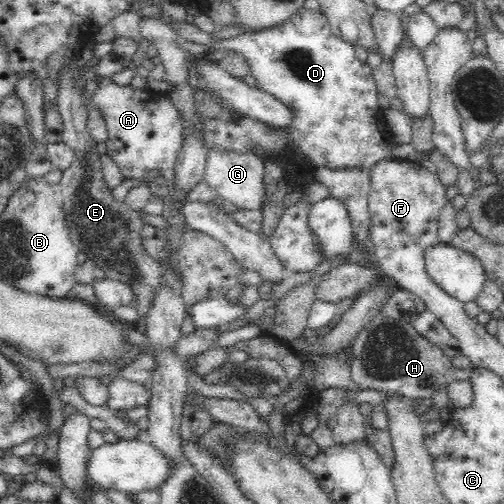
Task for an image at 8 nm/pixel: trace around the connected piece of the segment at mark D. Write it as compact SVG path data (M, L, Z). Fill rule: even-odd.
M296 10L288 20L280 24L239 34L234 38L214 41L210 34L200 31L193 23L187 21L179 24L170 22L171 27L178 33L180 39L207 44L207 48L233 50L244 56L251 68L251 75L256 79L256 86L272 94L282 101L293 112L293 121L288 131L293 138L293 144L315 167L325 166L342 168L342 166L359 166L370 171L379 160L392 159L392 149L396 142L386 128L385 113L377 102L378 90L373 73L367 63L362 63L356 57L352 43L332 34L328 19L320 10Z

